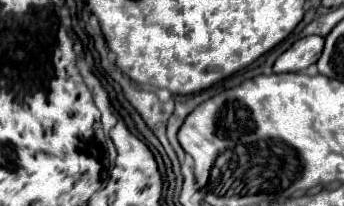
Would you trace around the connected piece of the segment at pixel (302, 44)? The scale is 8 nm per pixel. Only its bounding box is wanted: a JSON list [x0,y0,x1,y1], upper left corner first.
[274,35,324,73]

